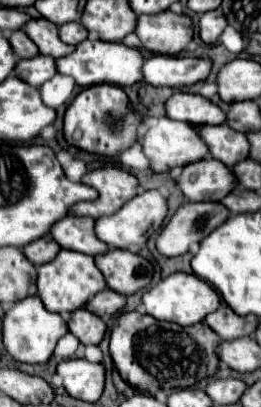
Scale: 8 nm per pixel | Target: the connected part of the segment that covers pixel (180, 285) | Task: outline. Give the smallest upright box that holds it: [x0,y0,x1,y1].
[142,273,220,325]

